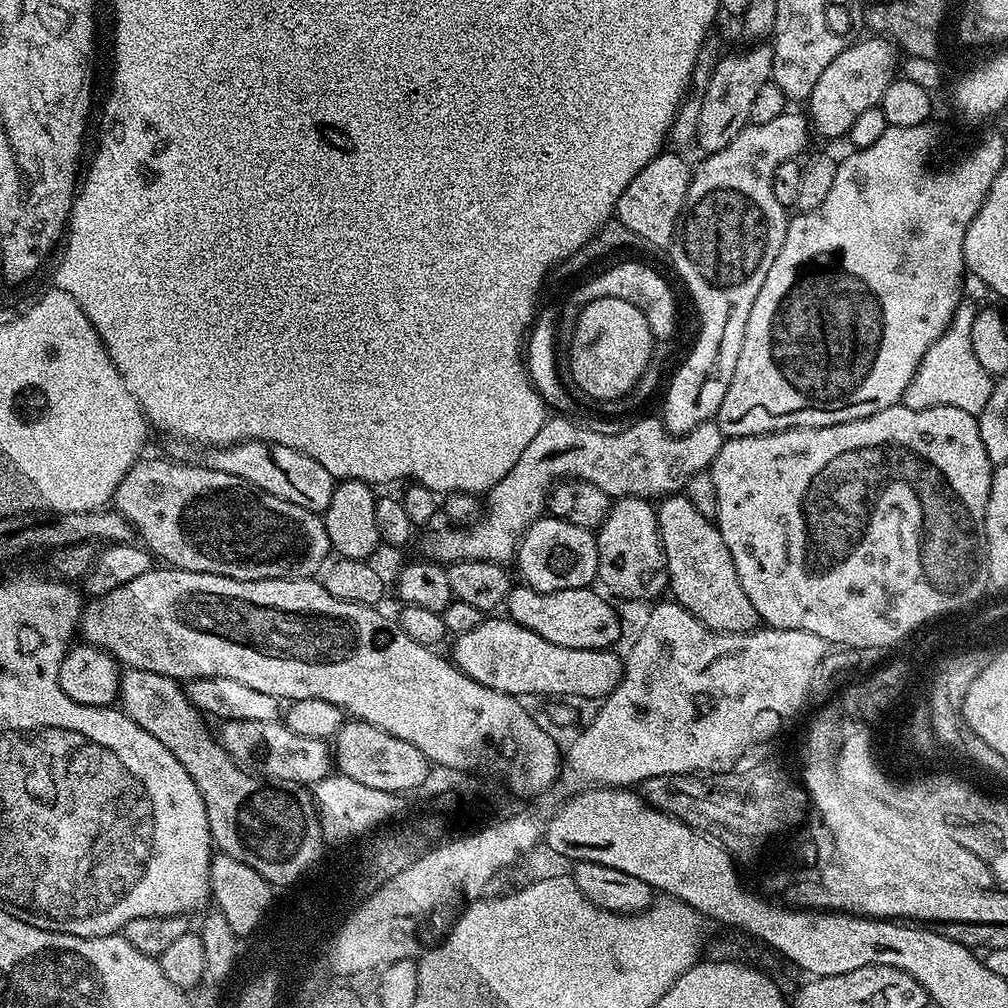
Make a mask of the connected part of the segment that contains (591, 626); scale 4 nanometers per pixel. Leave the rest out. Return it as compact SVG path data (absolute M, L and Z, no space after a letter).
M527 586L513 587L506 601L507 615L515 624L534 630L546 642L571 648L611 649L620 636L620 620L616 612L595 592L595 587L536 592Z

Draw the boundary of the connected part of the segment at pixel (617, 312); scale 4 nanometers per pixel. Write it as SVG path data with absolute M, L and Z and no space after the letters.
M603 294L589 299L580 312L570 349L572 380L596 402L619 400L640 380L654 357L654 337L642 310L634 302L622 298L606 298Z

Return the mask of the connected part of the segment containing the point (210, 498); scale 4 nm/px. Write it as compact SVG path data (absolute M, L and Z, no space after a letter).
M141 458L126 470L126 478L118 482L118 490L112 495L115 511L124 515L139 543L157 561L170 568L218 574L235 580L306 580L325 567L328 551L333 551L334 545L317 513L302 510L302 506L294 506L294 502L274 498L274 494L266 494L266 490L234 474L222 474L222 470L196 464Z

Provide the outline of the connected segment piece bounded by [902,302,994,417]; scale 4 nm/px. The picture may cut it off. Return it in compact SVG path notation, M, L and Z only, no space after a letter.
M962 302L952 315L950 326L940 335L938 342L926 350L926 354L910 386L906 386L902 403L910 410L930 410L930 406L958 406L966 414L979 417L980 411L990 402L994 377L986 371L974 354L970 342L970 326L974 326L977 305Z

